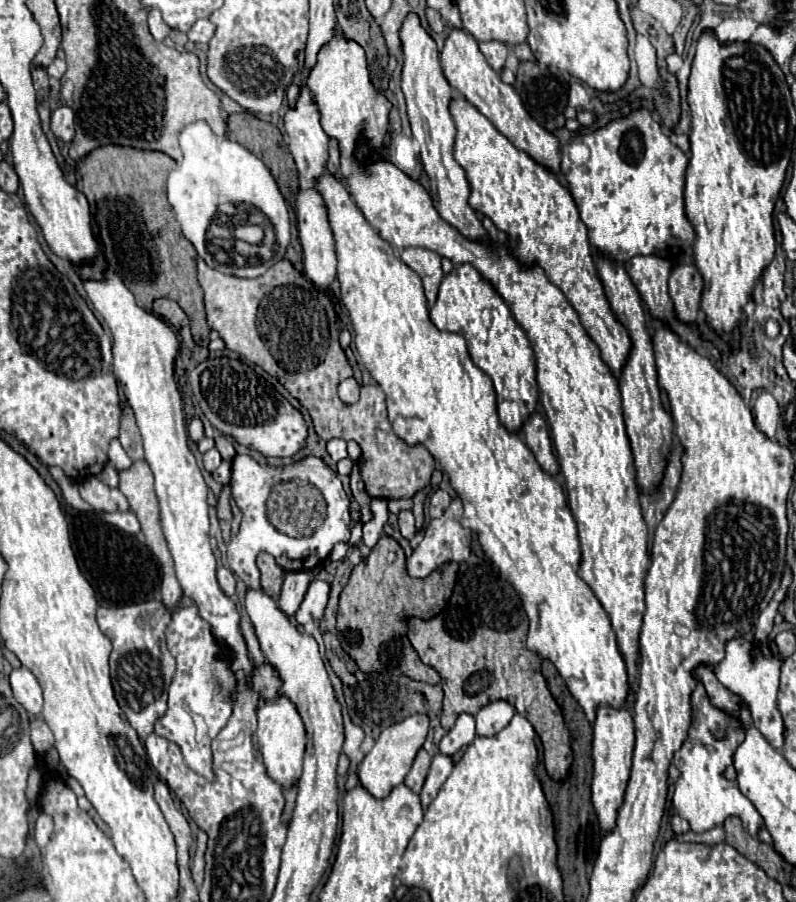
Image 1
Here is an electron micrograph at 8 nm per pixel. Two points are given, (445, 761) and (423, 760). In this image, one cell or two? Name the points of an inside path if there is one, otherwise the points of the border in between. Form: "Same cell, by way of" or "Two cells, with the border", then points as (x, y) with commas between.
Two cells, with the border (420, 794), (420, 792), (423, 790), (423, 785), (425, 784), (432, 763), (432, 756)

